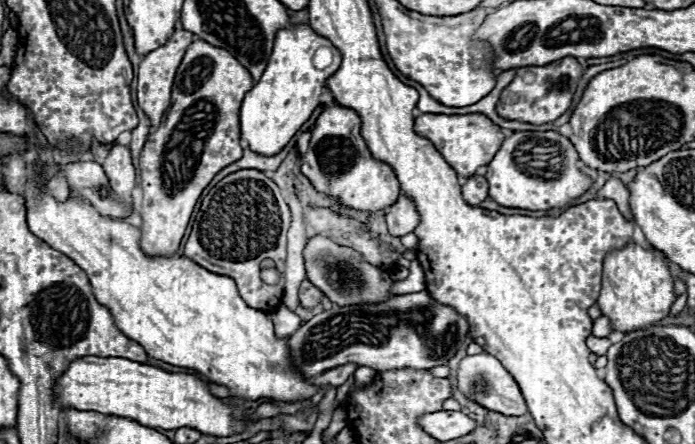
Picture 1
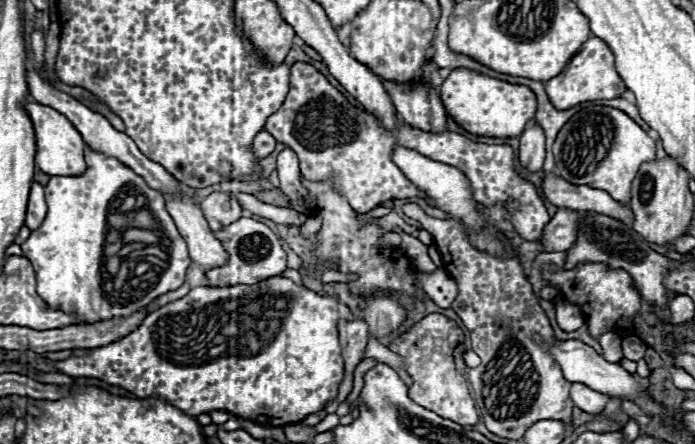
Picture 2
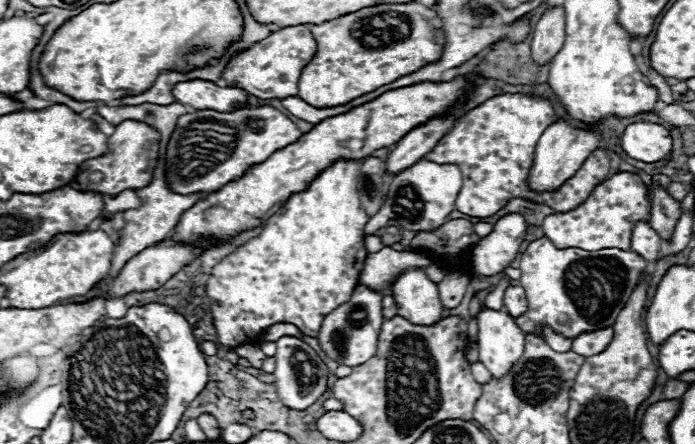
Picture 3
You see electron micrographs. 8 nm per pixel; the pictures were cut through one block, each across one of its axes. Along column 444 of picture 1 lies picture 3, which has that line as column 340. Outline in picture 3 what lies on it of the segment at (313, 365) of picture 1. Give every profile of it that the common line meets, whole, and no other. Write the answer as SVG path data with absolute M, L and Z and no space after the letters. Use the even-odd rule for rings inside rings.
M358 284L352 292L352 298L324 318L320 334L318 334L318 342L322 350L328 354L328 358L336 360L338 364L358 366L376 354L378 336L380 336L380 328L384 322L382 306L380 306L382 296L384 296L382 292L374 292L368 286Z

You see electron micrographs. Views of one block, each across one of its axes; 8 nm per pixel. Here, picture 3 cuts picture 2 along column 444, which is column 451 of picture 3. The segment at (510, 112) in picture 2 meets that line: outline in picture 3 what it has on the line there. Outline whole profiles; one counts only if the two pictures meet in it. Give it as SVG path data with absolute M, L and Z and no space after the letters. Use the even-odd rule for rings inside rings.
M458 76L448 82L420 82L416 86L404 86L400 90L384 92L376 100L352 108L346 114L338 114L326 118L324 122L318 122L294 144L274 152L264 162L252 166L242 178L228 182L220 190L196 202L190 210L182 214L176 232L170 240L196 242L200 236L230 238L236 233L240 234L260 226L262 220L259 218L270 208L271 214L275 214L281 207L279 204L284 204L292 194L306 190L312 178L316 178L332 162L362 160L378 148L388 148L396 144L412 128L422 126L432 118L444 116L458 100L462 100L466 94L472 94L468 86L470 84L466 82L466 76Z

